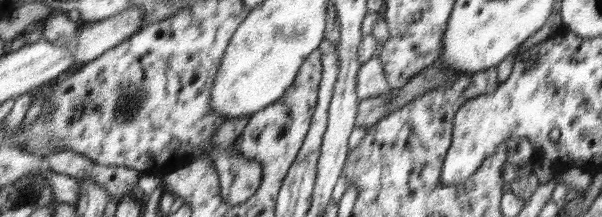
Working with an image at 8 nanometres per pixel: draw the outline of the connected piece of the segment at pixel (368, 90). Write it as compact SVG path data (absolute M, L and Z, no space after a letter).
M371 58L359 68L356 79L356 93L360 100L373 97L385 97L388 103L397 88L391 88L385 79L385 71L379 58Z

